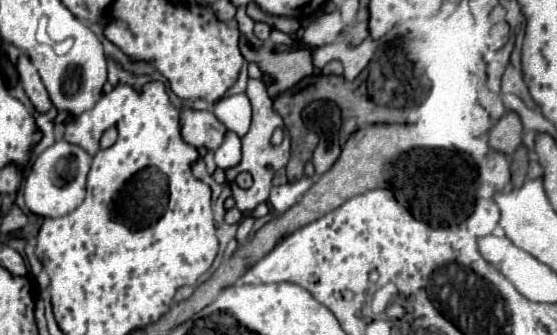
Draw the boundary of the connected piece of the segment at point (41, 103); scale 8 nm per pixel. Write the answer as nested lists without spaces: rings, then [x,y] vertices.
[[[21,55],[17,59],[17,73],[19,73],[21,85],[23,85],[25,93],[27,93],[27,97],[31,99],[33,107],[37,111],[41,111],[41,113],[47,111],[51,107],[47,91],[45,91],[45,87],[41,83],[41,77],[35,73],[35,67],[33,67],[33,63],[31,63],[31,59],[27,55]]]

